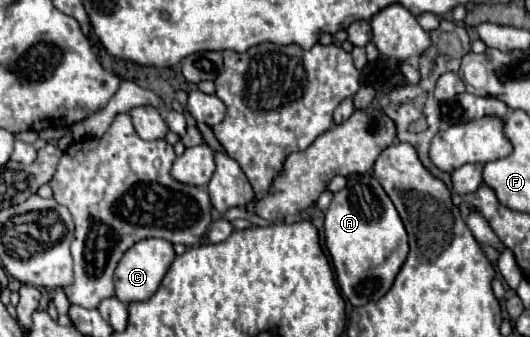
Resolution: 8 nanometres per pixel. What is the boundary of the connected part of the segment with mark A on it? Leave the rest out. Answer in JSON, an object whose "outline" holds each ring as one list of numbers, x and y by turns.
{"outline":[[371,172,347,176,347,186,333,194,325,214,325,246,331,254,339,288,353,306,379,300,393,286,409,252,407,232,391,198]]}

